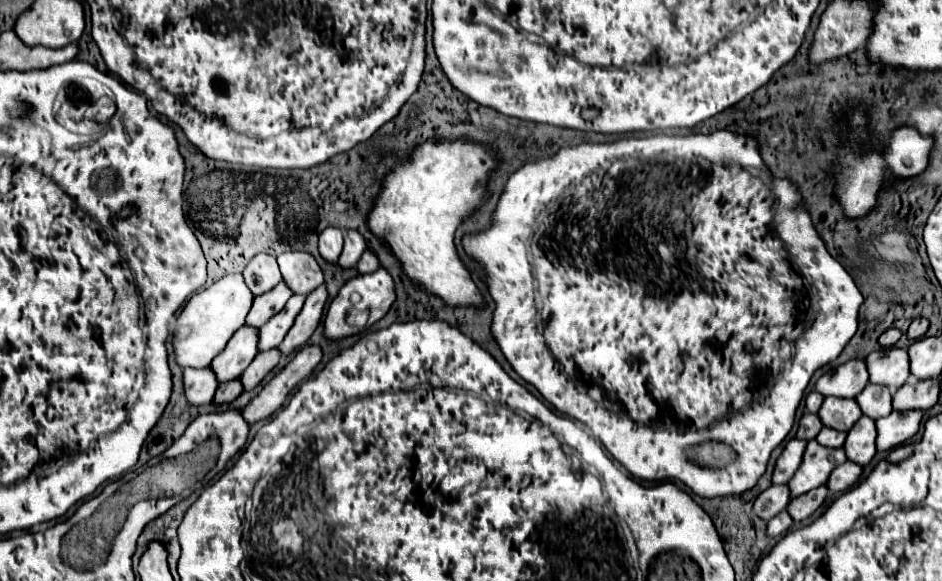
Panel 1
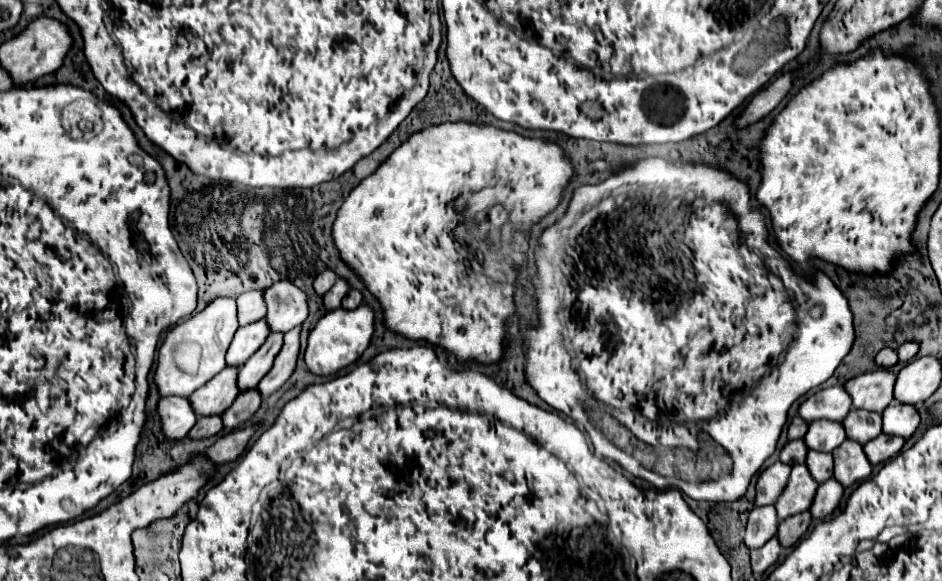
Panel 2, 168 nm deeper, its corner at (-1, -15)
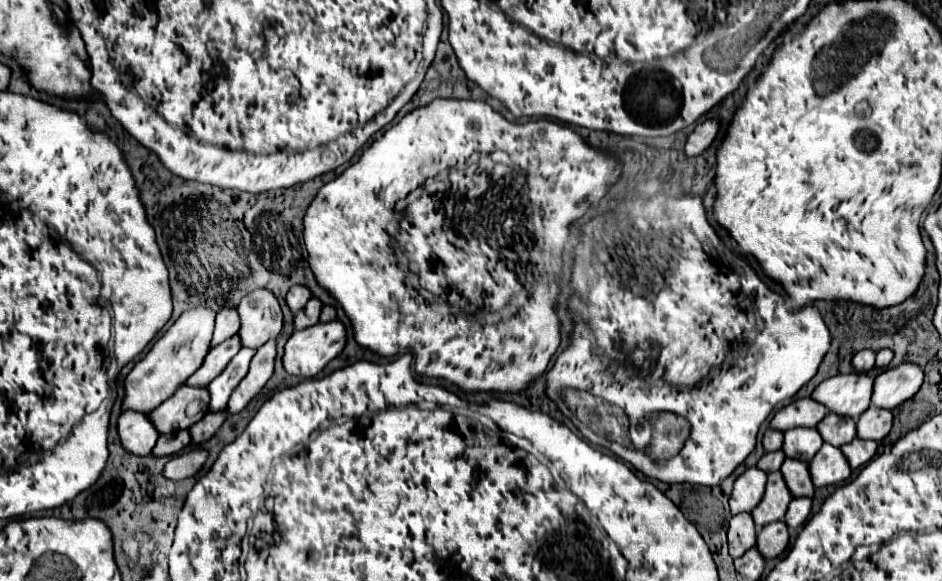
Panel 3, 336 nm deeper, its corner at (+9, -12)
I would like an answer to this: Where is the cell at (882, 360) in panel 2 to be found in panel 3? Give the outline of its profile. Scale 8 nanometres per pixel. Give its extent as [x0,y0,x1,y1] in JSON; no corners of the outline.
[852,349,876,373]

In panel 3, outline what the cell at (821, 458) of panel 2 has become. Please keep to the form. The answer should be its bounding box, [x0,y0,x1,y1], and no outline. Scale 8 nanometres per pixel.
[780,459,814,497]

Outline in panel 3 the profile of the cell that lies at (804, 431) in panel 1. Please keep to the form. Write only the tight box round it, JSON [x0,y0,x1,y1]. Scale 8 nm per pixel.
[756,451,784,473]

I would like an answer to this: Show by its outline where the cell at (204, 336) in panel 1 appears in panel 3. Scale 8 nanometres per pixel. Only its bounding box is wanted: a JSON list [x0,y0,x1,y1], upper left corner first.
[122,305,216,413]

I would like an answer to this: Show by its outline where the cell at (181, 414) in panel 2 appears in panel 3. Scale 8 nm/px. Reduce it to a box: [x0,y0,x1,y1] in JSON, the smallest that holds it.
[116,411,158,457]

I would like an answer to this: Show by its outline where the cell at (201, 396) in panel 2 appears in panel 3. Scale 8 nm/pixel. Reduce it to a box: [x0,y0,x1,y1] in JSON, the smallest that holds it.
[150,387,208,435]

